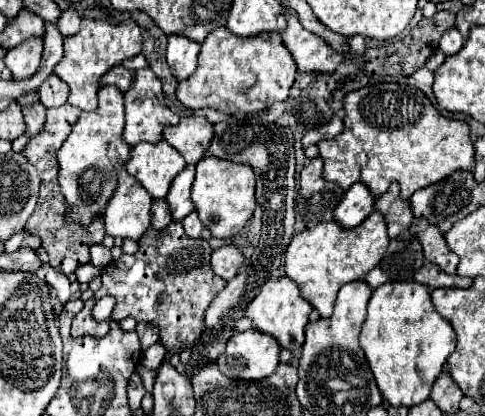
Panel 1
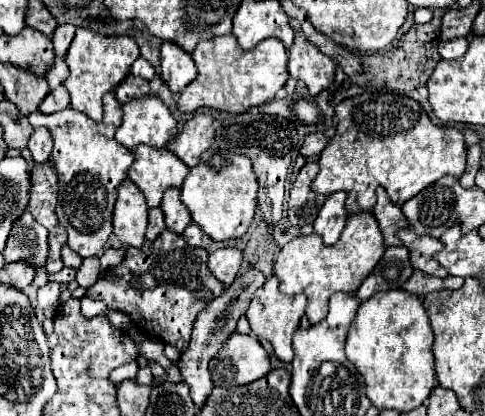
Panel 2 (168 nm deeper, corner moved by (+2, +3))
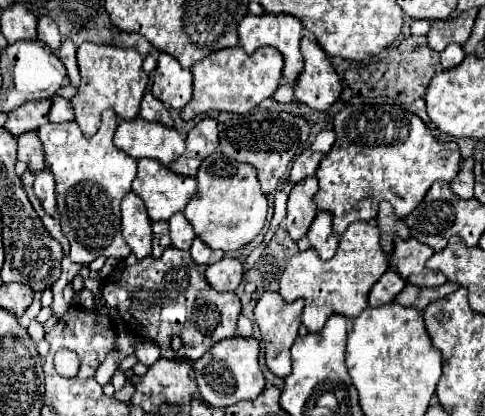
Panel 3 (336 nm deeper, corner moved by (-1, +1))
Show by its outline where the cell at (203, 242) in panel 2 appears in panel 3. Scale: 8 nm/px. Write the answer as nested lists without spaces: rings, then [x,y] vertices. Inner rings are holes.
[[[196,236],[194,242],[192,242],[190,254],[192,254],[192,258],[194,258],[198,264],[206,264],[206,266],[218,262],[218,260],[224,256],[222,250],[212,250],[212,248],[208,248],[198,236]]]

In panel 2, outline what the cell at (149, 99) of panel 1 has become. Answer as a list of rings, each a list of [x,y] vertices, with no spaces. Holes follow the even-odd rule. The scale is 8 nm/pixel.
[[[157,96],[123,104],[123,122],[115,132],[115,140],[125,148],[135,150],[139,144],[165,148],[175,136],[177,122]]]

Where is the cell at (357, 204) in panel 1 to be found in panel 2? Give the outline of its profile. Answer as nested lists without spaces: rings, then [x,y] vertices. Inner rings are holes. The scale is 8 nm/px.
[[[335,192],[327,198],[327,202],[323,204],[321,212],[317,214],[317,220],[313,222],[313,230],[317,236],[321,236],[325,246],[331,246],[339,240],[345,220],[349,218],[347,210],[345,210],[345,192]]]

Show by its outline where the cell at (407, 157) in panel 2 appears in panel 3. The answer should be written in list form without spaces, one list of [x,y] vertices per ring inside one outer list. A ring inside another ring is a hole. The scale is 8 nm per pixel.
[[[396,104],[346,106],[334,116],[334,132],[336,142],[316,172],[320,190],[314,202],[318,210],[332,214],[336,234],[352,222],[376,218],[382,200],[388,200],[396,216],[404,218],[436,180],[450,182],[460,170],[458,144],[438,140],[422,118]]]

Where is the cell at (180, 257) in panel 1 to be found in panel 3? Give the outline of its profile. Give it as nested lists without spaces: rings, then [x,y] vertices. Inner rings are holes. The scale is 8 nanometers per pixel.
[[[172,246],[160,258],[146,256],[138,260],[130,254],[102,280],[102,304],[116,308],[136,336],[154,338],[164,358],[180,354],[198,360],[216,342],[234,336],[240,316],[238,296],[210,288],[204,272],[204,264],[196,264],[190,252]]]

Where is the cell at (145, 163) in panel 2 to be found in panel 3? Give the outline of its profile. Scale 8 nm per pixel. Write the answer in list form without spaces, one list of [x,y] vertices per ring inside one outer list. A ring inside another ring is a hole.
[[[152,158],[138,160],[138,174],[132,192],[144,200],[148,216],[154,222],[168,220],[174,212],[182,212],[194,190],[194,178],[176,176],[176,172],[170,172],[170,168],[164,168]]]

